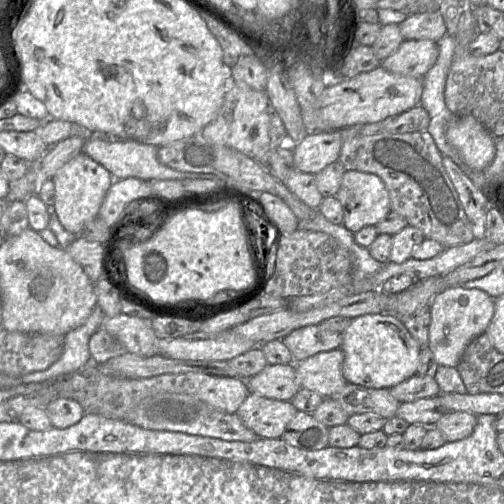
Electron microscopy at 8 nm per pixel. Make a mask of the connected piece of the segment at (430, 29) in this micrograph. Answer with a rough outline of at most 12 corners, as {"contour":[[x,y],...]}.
{"contour":[[438,11],[408,15],[404,40],[438,42],[447,32]]}

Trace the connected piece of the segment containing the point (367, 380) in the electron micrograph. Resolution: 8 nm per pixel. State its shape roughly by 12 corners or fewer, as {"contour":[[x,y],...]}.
{"contour":[[395,314],[353,318],[347,383],[390,389],[417,374],[422,347]]}

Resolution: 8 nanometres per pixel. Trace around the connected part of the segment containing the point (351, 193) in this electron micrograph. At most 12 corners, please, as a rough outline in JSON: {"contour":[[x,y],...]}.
{"contour":[[345,171],[334,196],[353,234],[391,211],[375,174]]}

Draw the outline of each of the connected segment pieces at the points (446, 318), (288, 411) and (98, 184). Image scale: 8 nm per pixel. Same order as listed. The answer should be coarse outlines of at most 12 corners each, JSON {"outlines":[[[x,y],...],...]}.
{"outlines":[[[446,288],[429,304],[428,347],[457,367],[484,333],[494,299],[478,288]],[[249,393],[236,414],[258,438],[281,438],[291,401]],[[80,153],[52,178],[54,211],[80,234],[98,216],[111,173]]]}

